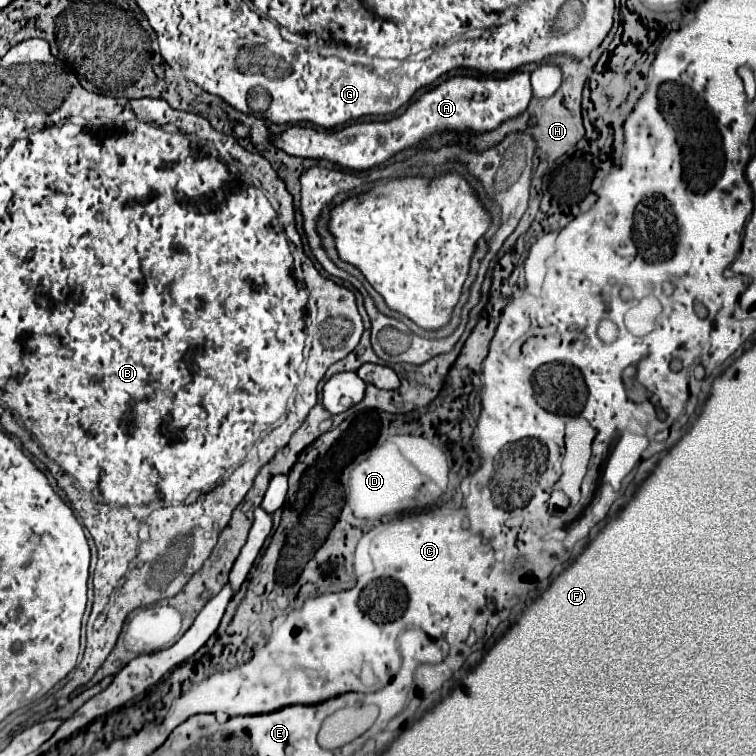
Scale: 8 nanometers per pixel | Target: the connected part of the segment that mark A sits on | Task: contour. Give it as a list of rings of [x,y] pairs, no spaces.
[[[513,72],[507,78],[473,78],[473,76],[451,76],[445,82],[437,84],[429,92],[421,94],[407,110],[385,122],[357,122],[335,132],[321,132],[307,126],[291,126],[281,134],[273,134],[271,142],[279,150],[301,156],[301,158],[319,158],[331,160],[347,170],[367,170],[385,160],[395,152],[409,148],[441,130],[473,130],[487,132],[497,128],[507,118],[523,114],[531,100],[531,82],[529,72]]]

